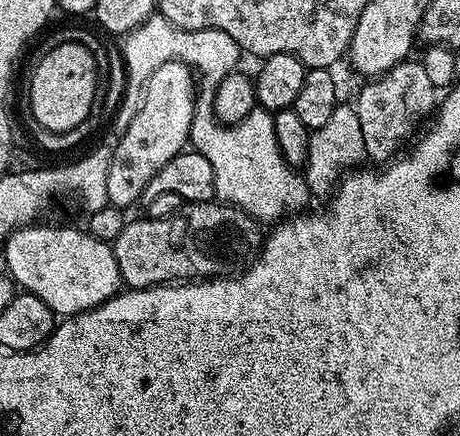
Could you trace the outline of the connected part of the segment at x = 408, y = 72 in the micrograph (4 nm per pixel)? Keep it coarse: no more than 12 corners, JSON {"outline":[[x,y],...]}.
{"outline":[[415,58],[353,100],[370,159],[387,162],[436,111]]}

